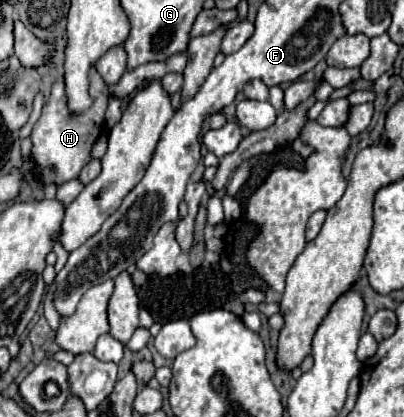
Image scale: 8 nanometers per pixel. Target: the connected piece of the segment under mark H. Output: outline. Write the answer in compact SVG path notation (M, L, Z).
M91 69L89 81L91 81L89 93L93 97L93 105L87 113L83 113L79 117L69 117L65 85L63 85L63 79L57 79L53 85L53 91L51 91L51 99L49 99L49 103L43 105L41 119L35 123L35 127L31 131L33 159L35 159L37 167L41 167L43 185L63 185L63 183L79 177L81 169L91 161L91 149L93 149L95 141L99 139L99 135L103 133L103 125L105 125L103 115L105 115L107 101L109 101L109 87L105 85L105 81L101 79L101 75L95 69Z

